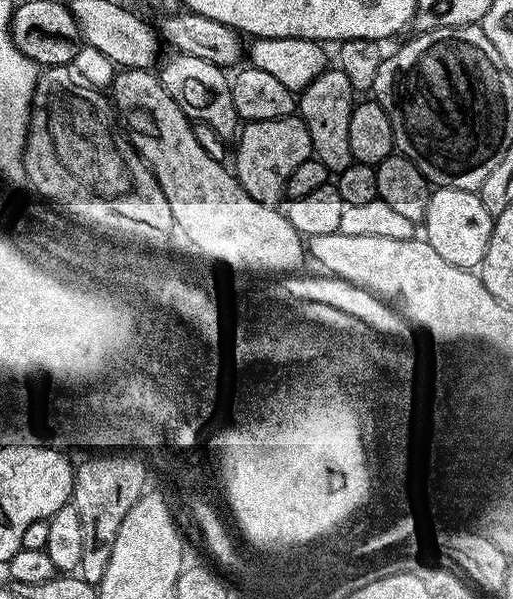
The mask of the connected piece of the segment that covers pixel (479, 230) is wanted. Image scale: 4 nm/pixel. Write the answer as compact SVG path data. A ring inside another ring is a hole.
M436 187L427 198L427 213L421 221L425 239L433 246L441 258L451 262L453 266L478 269L485 258L485 250L489 246L489 238L495 221L485 210L478 192L457 190L456 188Z

